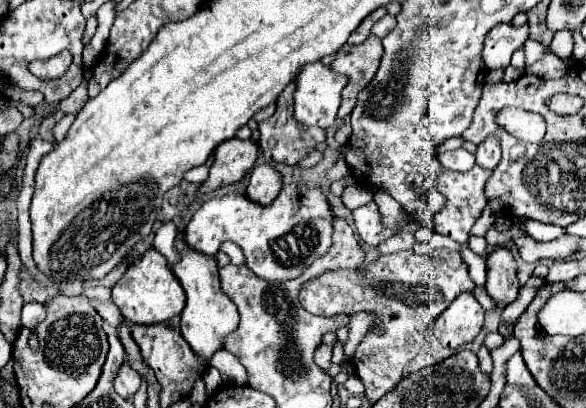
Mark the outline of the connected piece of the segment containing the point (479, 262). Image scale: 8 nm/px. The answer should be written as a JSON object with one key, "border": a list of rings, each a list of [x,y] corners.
{"border":[[[462,249],[462,257],[464,257],[464,261],[468,263],[472,281],[474,281],[478,287],[484,287],[484,285],[486,285],[486,263],[484,263],[484,259],[478,257],[478,255],[474,255],[470,249]]]}

